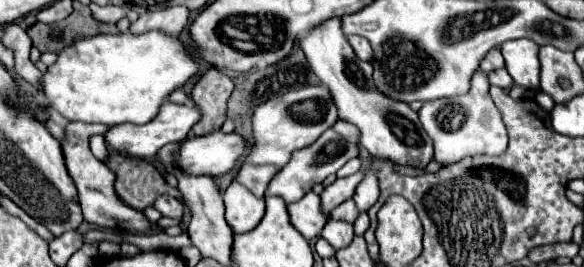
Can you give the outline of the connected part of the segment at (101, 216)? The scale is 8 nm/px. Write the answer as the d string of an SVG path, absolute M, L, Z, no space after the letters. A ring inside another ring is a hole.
M68 123L64 127L64 139L60 141L62 151L64 151L64 161L66 161L66 169L78 189L78 199L82 205L82 213L84 219L88 223L96 223L100 227L110 227L116 231L146 231L150 229L150 221L144 217L142 211L136 211L132 207L128 207L126 203L122 203L116 193L114 193L114 179L116 175L102 165L102 161L98 161L90 147L88 147L88 137L92 133L102 133L108 131L109 127L103 124L88 124L88 123ZM96 129L96 131L94 131Z

